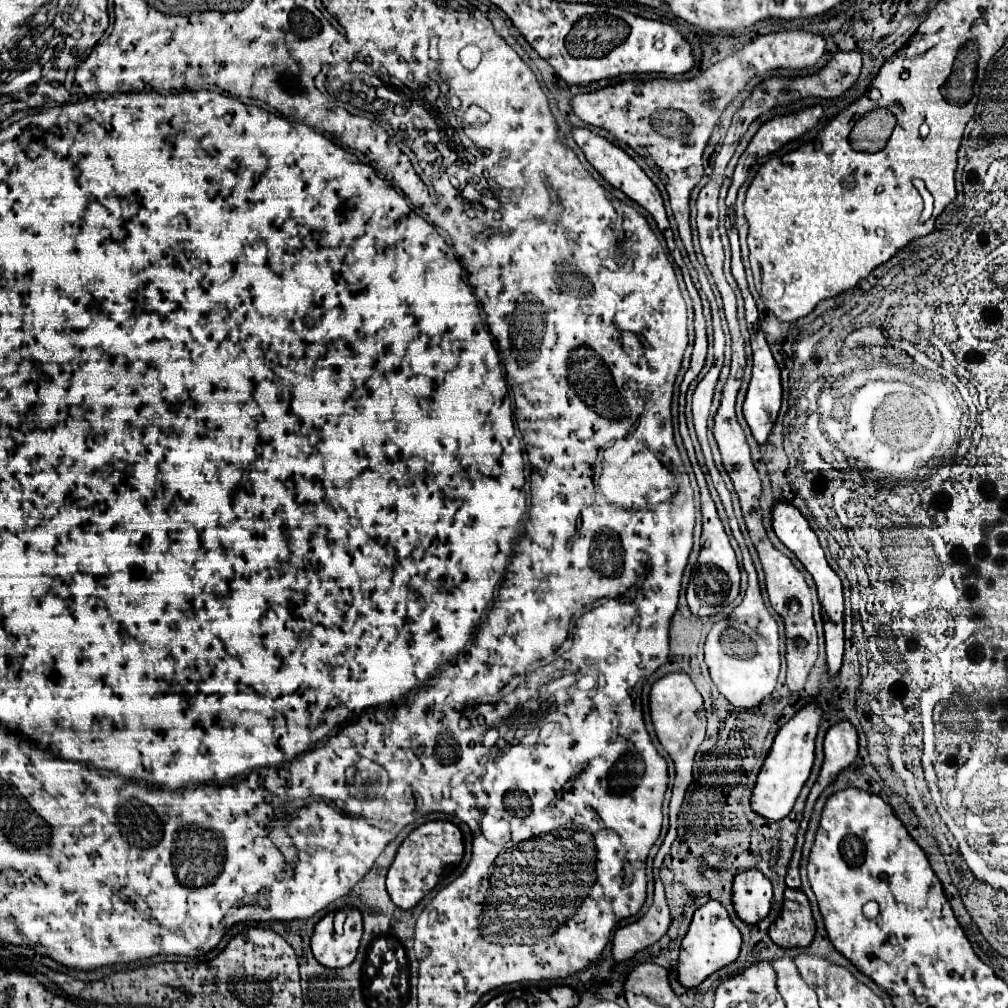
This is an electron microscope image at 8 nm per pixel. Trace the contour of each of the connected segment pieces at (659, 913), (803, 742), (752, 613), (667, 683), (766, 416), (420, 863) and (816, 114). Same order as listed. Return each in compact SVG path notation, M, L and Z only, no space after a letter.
M655 874L655 900L649 912L633 924L619 928L613 936L613 958L617 962L631 958L635 952L655 944L671 926L671 912L667 906L661 878Z
M811 700L803 708L799 708L799 712L787 724L783 724L781 730L777 732L771 752L767 754L763 762L763 768L757 776L757 784L751 796L753 810L761 814L763 818L781 820L791 812L813 766L813 748L815 748L815 736L817 736L817 728L821 722L821 714L823 712L817 700Z
M735 516L729 518L729 526L731 526L731 532L743 552L743 568L749 574L749 586L747 586L743 602L725 620L723 630L713 632L713 636L707 636L705 664L709 666L711 680L715 682L719 692L733 706L753 708L753 706L759 706L775 690L775 684L777 684L779 666L781 666L781 662L779 662L779 626L763 604L759 582L757 582L757 572L753 568L749 550L743 542L743 536L741 536Z
M673 672L663 676L661 680L657 680L651 688L651 720L657 732L657 738L661 742L661 746L665 748L665 752L671 756L671 760L675 762L677 774L675 774L675 784L673 784L673 796L669 802L669 818L671 818L671 826L669 832L665 836L665 842L661 844L657 856L655 856L655 870L659 870L661 860L665 858L665 854L669 852L671 844L677 838L677 814L681 810L685 792L693 780L691 768L693 768L693 758L701 746L701 742L705 740L705 710L703 710L703 698L697 692L697 688L693 686L691 678L683 672Z
M729 228L727 230L727 236L731 240L731 272L733 272L733 278L737 280L739 288L741 288L741 294L743 294L743 300L745 300L745 314L747 314L747 328L751 332L751 348L753 348L753 376L751 376L751 382L749 382L749 390L747 390L747 396L745 396L745 404L743 404L743 416L753 432L753 438L759 442L759 446L763 446L773 430L773 424L777 420L777 412L781 408L781 378L779 378L779 366L765 342L765 336L759 328L759 318L757 318L757 306L755 306L755 300L747 288L747 280L745 280L745 270L743 270L743 262L741 262L741 250L739 250L739 238L737 238L737 230L735 228Z
M445 820L425 822L419 828L415 828L405 842L401 844L389 874L387 874L387 892L395 906L401 910L413 908L419 900L423 900L439 882L439 878L445 874L449 866L457 866L463 858L463 836L461 830Z
M815 106L815 108L807 108L799 114L775 116L773 120L765 122L759 128L759 132L753 136L753 140L749 142L743 156L739 158L739 164L737 164L735 174L733 174L733 186L741 186L745 182L749 168L759 158L765 158L765 156L777 152L779 148L783 148L791 140L795 140L801 134L815 128L817 122L821 120L821 116L823 116L821 106Z

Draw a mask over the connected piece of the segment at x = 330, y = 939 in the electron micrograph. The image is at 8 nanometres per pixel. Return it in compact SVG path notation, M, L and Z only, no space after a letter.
M347 908L345 932L339 936L333 932L333 912L329 912L311 936L311 950L319 964L325 968L343 968L355 960L359 940L363 934L361 914L355 908Z

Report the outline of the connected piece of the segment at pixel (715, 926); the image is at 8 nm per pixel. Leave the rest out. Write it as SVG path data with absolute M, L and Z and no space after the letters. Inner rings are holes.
M709 900L701 908L697 908L697 912L693 914L693 922L691 922L683 942L681 942L679 982L685 988L699 986L707 976L711 976L713 972L717 972L717 970L721 970L721 968L725 968L737 960L739 950L741 950L741 942L743 942L741 932L731 922L723 904Z

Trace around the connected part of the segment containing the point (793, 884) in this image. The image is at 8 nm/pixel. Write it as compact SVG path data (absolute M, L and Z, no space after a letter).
M795 852L793 858L791 858L791 864L789 864L787 878L785 878L789 888L801 888L801 882L799 882L799 860L801 860L801 852Z

